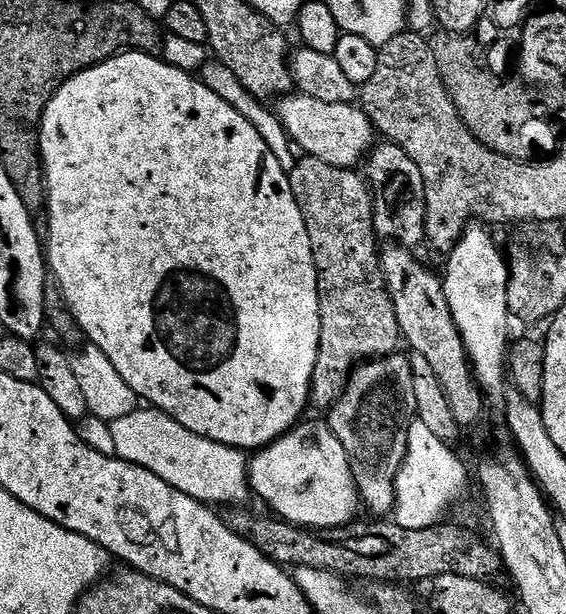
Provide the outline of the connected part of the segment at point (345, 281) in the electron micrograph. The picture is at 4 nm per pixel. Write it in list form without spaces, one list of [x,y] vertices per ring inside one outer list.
[[[304,155],[297,160],[294,171],[288,174],[294,199],[298,199],[298,211],[302,211],[302,219],[306,219],[306,231],[310,231],[310,247],[318,271],[320,346],[318,363],[314,363],[310,401],[323,411],[331,410],[336,404],[357,365],[378,357],[390,357],[402,345],[398,315],[394,315],[394,303],[388,294],[380,266],[382,249],[376,246],[378,236],[373,219],[372,191],[365,178],[356,172],[355,168],[334,167],[330,163],[322,163],[322,159]]]

